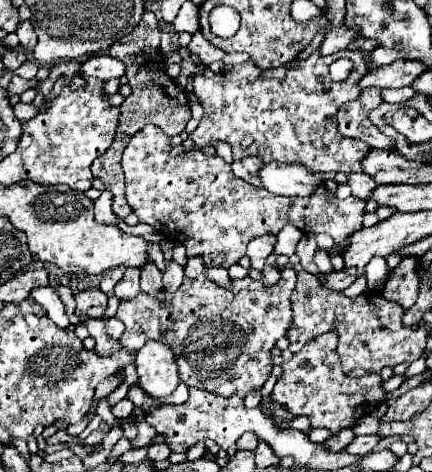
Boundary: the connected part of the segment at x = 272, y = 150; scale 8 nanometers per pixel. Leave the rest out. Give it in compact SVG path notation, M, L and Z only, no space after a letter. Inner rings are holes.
M345 49L345 51L339 51L339 53L333 53L329 57L321 57L319 53L313 53L311 57L307 57L301 63L291 63L287 67L285 81L263 77L259 67L253 61L247 61L243 65L235 65L231 71L221 71L217 75L213 75L211 79L205 79L205 77L201 77L197 73L191 73L191 77L193 77L193 93L199 97L199 101L205 107L205 117L201 119L199 127L191 133L193 143L205 147L205 145L211 145L213 141L225 141L225 143L229 143L233 147L233 157L235 159L245 159L245 157L257 155L265 163L271 163L271 161L277 161L277 163L301 161L301 163L307 163L307 167L311 167L313 171L323 171L323 173L327 173L327 171L361 173L363 171L361 161L371 151L371 147L367 143L363 143L363 141L347 139L347 137L339 135L335 113L337 113L337 109L343 103L353 101L353 99L357 99L361 95L359 81L371 69L371 63L365 59L365 53L361 53L361 51ZM339 53L341 53L341 57L351 59L355 67L353 67L351 75L345 81L335 83L329 77L329 65L335 59L339 59ZM245 135L253 135L255 137L255 143L249 149L241 149L241 139Z

